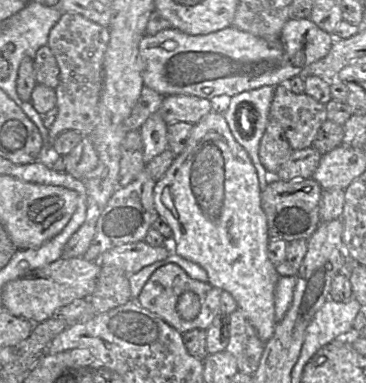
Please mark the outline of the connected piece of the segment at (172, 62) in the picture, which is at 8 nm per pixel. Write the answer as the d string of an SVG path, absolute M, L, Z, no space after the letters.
M290 18L283 26L281 41L282 49L276 49L263 38L233 26L206 35L189 35L175 28L162 30L153 36L144 35L139 43L143 83L163 96L193 95L213 103L224 103L244 91L266 85L276 87L286 84L294 76L300 75L305 67L324 58L335 38L308 18Z

